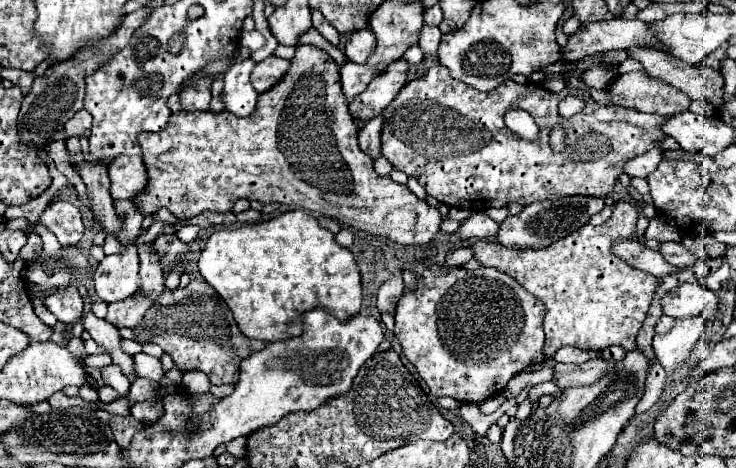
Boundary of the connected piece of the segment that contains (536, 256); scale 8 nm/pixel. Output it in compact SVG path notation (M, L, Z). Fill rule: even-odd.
M618 202L610 220L604 224L584 224L580 230L548 248L516 250L500 246L498 242L478 240L472 250L476 252L476 260L512 276L524 290L534 294L546 306L546 356L554 356L554 352L562 346L596 352L602 352L608 346L634 350L636 334L648 314L654 290L658 288L658 278L620 262L610 248L616 238L636 238L636 218L638 210L634 204Z

